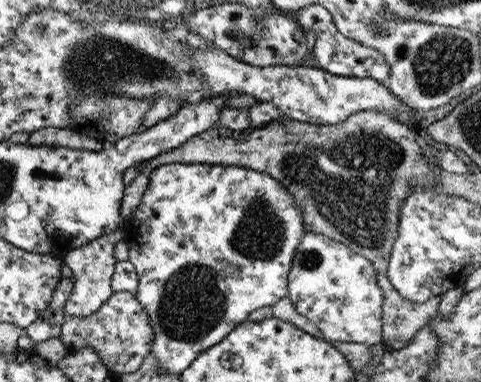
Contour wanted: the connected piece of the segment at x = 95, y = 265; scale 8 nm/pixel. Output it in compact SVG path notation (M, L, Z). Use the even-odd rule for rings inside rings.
M122 230L110 232L93 242L84 246L70 249L64 258L65 264L73 271L74 288L66 305L64 305L65 316L90 316L96 311L110 296L113 295L111 279L115 272L117 261L114 258L113 250L116 243L123 241Z

